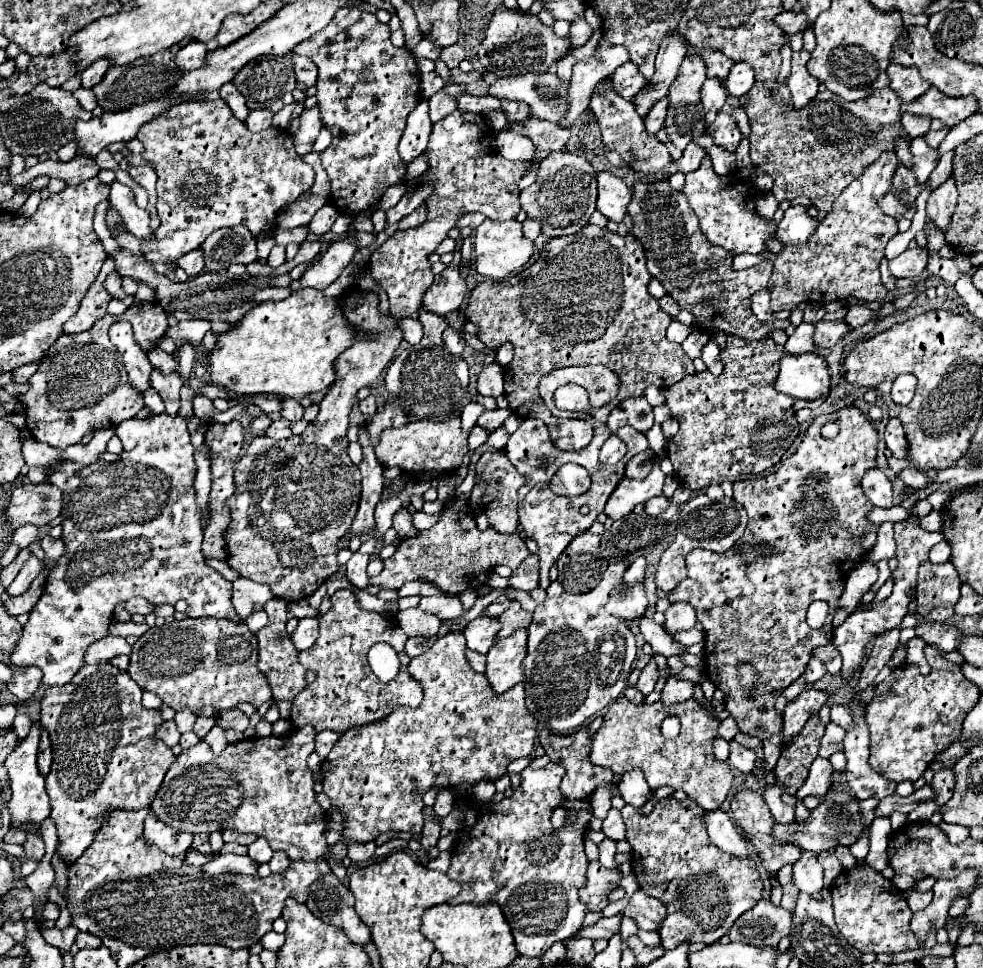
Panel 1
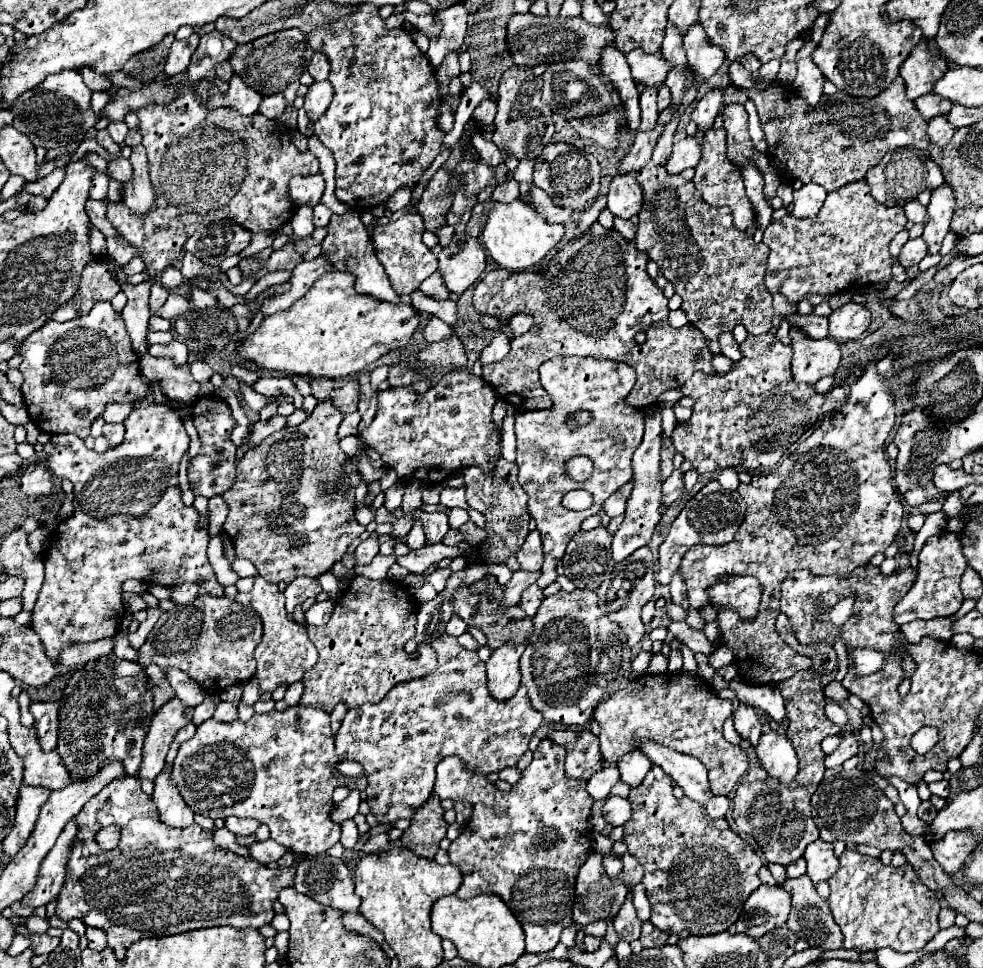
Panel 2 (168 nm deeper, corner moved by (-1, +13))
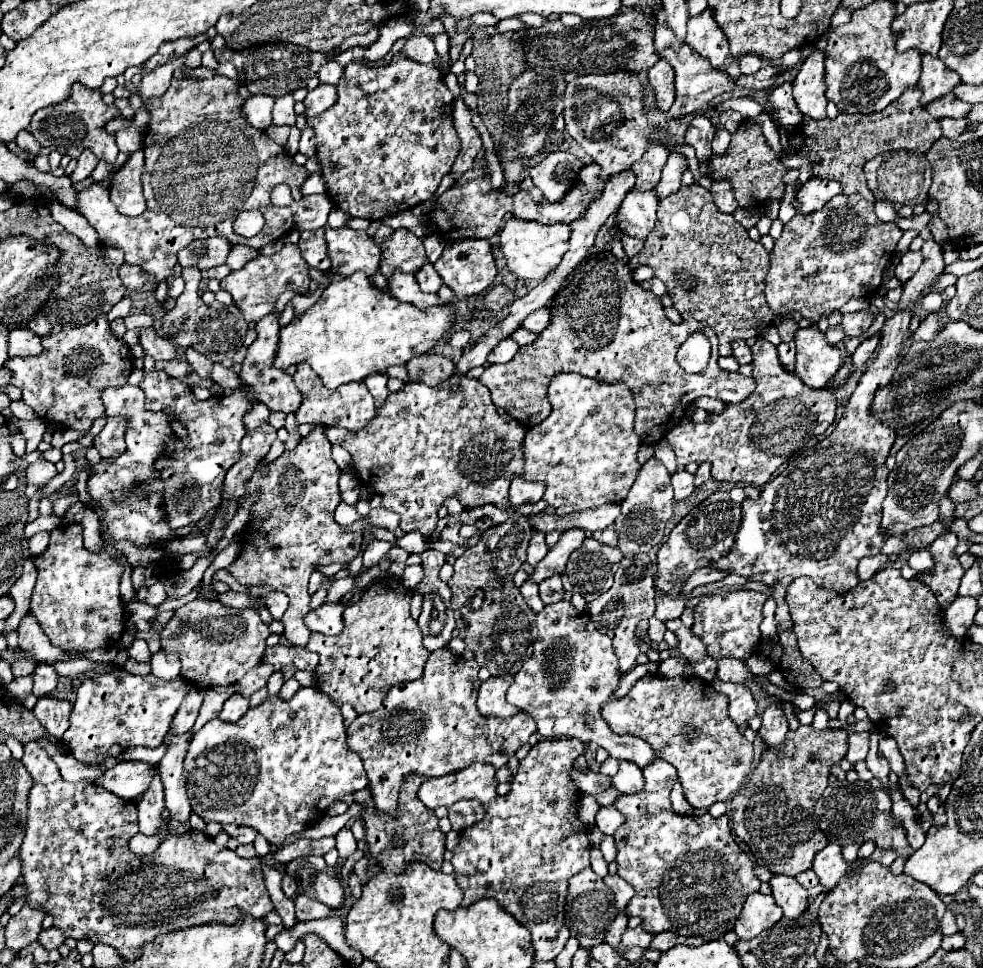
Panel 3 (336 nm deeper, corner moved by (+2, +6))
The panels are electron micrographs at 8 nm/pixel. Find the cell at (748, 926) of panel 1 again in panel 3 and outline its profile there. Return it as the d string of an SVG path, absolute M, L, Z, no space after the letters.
M750 893L734 925L734 931L738 939L752 939L764 929L770 929L780 919L782 919L782 907L774 901L772 895Z

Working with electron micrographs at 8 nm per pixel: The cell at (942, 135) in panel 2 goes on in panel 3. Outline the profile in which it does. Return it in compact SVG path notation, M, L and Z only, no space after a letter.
M940 119L940 125L942 125L942 131L944 131L944 137L948 139L956 139L958 135L962 135L962 131L966 129L966 119Z

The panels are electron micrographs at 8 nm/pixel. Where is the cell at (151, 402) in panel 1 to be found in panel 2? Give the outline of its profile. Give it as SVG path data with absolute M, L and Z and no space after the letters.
M143 354L139 362L141 362L143 376L147 376L149 380L155 380L167 398L181 400L181 402L189 402L197 398L199 384L193 380L189 372L189 364L177 368L171 360L153 358L149 354Z

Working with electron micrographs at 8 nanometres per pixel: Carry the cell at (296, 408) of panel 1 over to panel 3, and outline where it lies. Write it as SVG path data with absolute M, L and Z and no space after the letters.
M262 403L254 405L254 409L252 409L250 413L246 413L246 417L244 417L244 421L246 421L246 429L248 429L248 431L258 429L262 423L268 421L268 417L270 417L270 411L268 411Z

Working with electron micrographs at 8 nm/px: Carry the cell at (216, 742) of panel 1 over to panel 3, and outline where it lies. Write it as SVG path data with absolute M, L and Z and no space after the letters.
M234 693L234 695L224 703L224 709L222 709L222 713L220 713L220 719L222 719L222 721L238 721L248 709L250 709L250 699L244 697L244 695Z

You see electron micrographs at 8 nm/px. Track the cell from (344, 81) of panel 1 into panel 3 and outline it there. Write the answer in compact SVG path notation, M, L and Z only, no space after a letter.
M402 53L394 55L392 63L380 69L350 63L338 83L338 101L334 107L306 123L314 129L316 157L320 159L322 177L326 179L326 189L334 205L350 217L380 221L430 199L460 153L454 119L450 115L452 101L454 95L434 63L412 63Z

